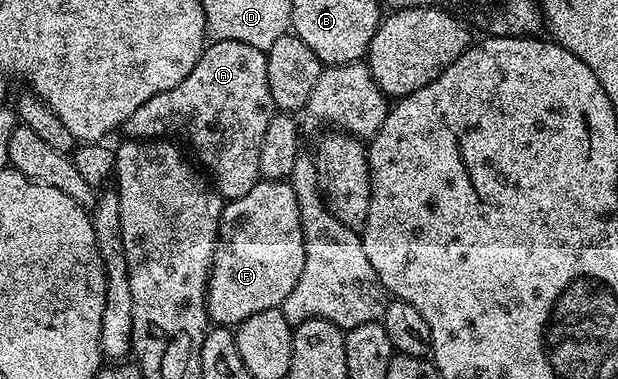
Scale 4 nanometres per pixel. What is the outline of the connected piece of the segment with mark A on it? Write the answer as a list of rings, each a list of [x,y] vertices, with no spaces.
[[[221,39],[204,49],[193,72],[181,84],[153,96],[153,100],[145,100],[127,118],[125,130],[135,140],[163,140],[180,134],[203,161],[202,169],[209,175],[213,189],[220,198],[230,200],[245,196],[260,181],[261,139],[276,112],[273,92],[269,92],[266,53],[252,44]]]

